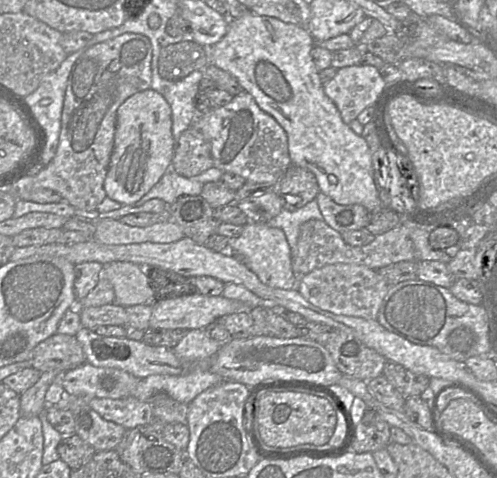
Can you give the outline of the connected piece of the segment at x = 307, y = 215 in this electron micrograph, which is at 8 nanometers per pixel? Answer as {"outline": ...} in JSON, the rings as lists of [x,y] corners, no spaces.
{"outline":[[[315,198],[295,211],[282,209],[276,217],[272,218],[266,224],[270,227],[283,230],[291,250],[291,258],[293,258],[296,255],[300,226],[311,219],[323,219]]]}

